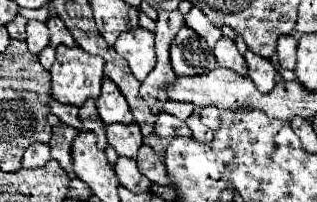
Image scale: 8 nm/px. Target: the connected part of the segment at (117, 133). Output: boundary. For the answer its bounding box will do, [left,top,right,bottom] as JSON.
[106,123,142,157]

